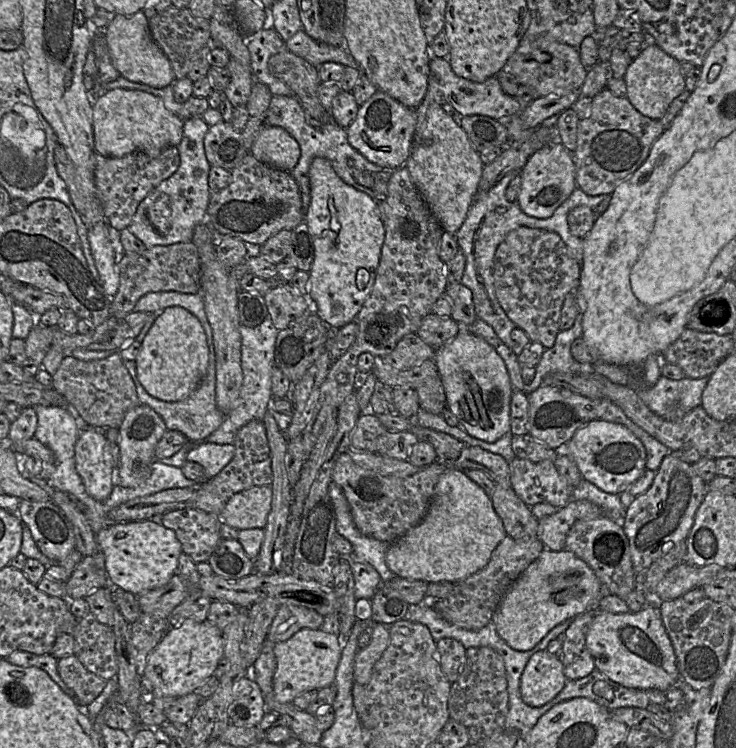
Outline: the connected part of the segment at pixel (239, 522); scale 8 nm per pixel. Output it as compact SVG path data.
M253 486L231 496L220 518L223 523L237 530L264 529L271 510L271 486Z

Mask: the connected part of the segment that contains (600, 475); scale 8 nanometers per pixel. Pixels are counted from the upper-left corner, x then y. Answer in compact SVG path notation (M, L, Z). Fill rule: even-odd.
M592 420L580 427L564 453L574 460L583 479L610 494L625 492L646 469L646 450L641 441L625 426L604 420Z

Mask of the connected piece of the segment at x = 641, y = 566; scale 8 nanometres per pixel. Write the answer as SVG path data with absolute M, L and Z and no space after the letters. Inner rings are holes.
M670 452L656 471L651 487L633 499L626 508L621 527L628 539L635 574L649 568L676 544L685 541L693 526L695 514L707 492L706 484L688 464Z

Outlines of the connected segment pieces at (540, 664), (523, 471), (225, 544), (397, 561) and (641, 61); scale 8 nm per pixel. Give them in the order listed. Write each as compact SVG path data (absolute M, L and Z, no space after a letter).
M546 649L538 651L530 657L521 675L521 698L528 706L543 706L558 695L567 680L560 658Z
M516 457L510 463L510 482L516 495L529 507L549 503L564 508L573 490L550 460L532 462Z
M221 538L207 562L215 574L225 579L239 579L254 572L254 561L247 556L237 539Z
M447 468L438 479L424 518L389 545L385 562L396 576L404 579L454 584L482 570L506 536L491 497L464 471Z
M656 43L647 46L628 66L624 75L627 86L627 99L642 115L660 120L672 101L685 89L685 78L681 73L681 64L663 51Z

